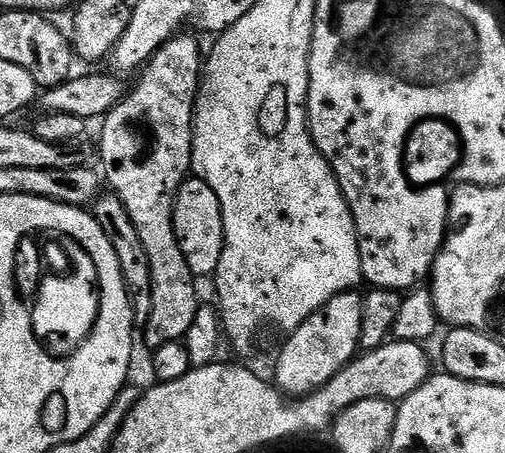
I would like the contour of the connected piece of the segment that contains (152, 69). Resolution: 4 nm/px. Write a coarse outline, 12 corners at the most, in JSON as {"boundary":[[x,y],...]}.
{"boundary":[[178,33],[104,116],[101,167],[151,265],[145,343],[199,308],[173,206],[203,51]]}

